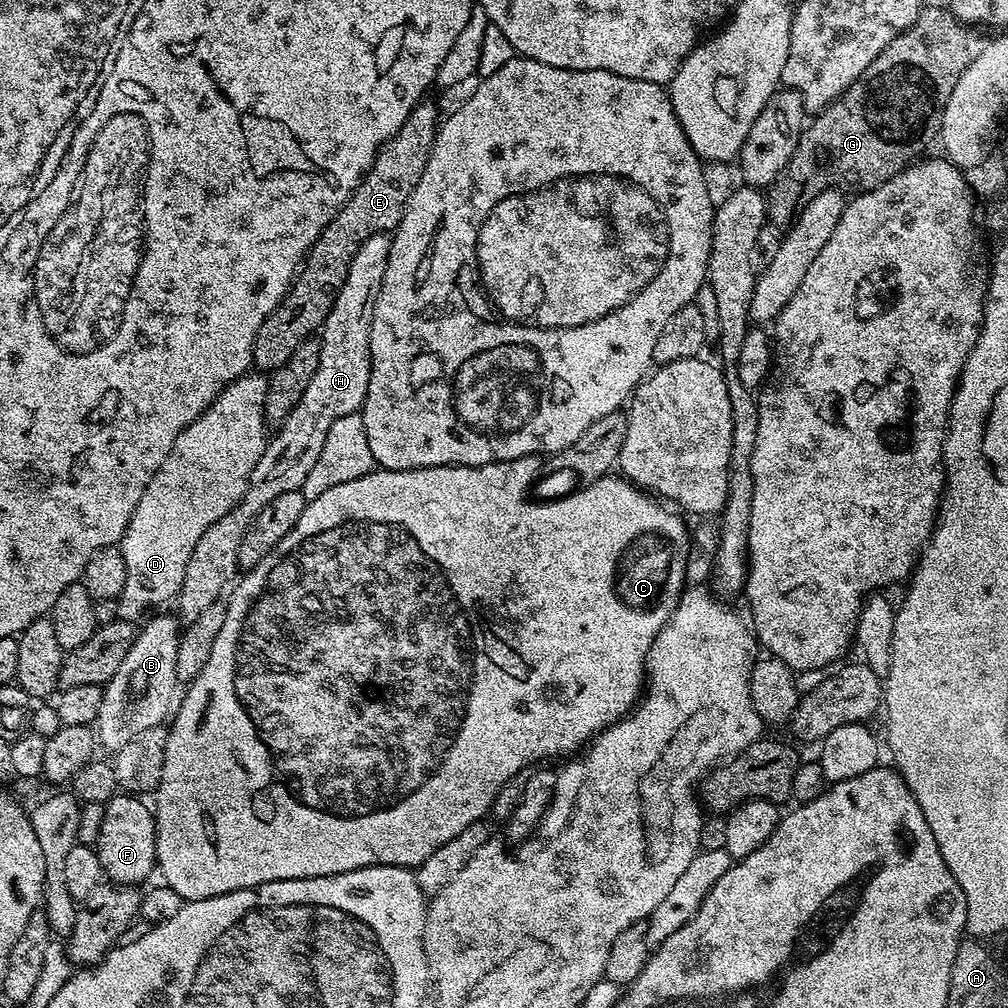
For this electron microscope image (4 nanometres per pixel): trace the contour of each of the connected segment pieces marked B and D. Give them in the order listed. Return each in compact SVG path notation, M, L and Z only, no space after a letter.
M160 614L149 615L143 621L144 628L142 624L137 631L134 646L126 650L122 665L103 687L102 705L94 725L103 751L106 749L114 754L135 735L159 727L169 717L174 688L179 679L177 662L182 625L175 615L156 615Z
M252 375L239 376L233 384L222 389L216 401L198 419L190 422L182 434L178 434L166 462L162 462L154 478L150 478L142 498L138 498L138 506L118 545L120 553L126 558L126 586L119 599L119 619L135 621L136 616L143 617L149 610L159 609L156 608L159 604L167 600L169 603L175 598L180 592L182 578L186 578L186 562L190 562L190 554L194 554L198 538L202 538L207 528L214 526L214 522L218 522L218 518L222 518L222 514L230 511L244 496L250 474L264 453L266 443L263 404L269 377Z

